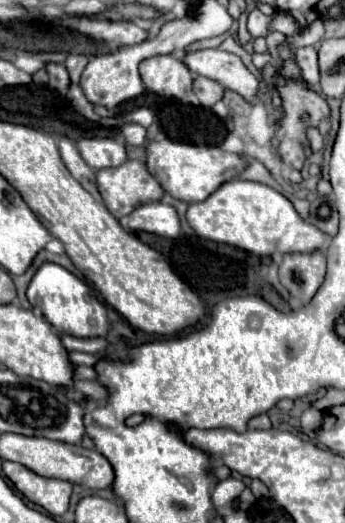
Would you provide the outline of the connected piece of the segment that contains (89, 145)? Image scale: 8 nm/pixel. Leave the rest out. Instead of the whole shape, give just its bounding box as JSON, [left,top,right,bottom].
[77,137,127,169]

